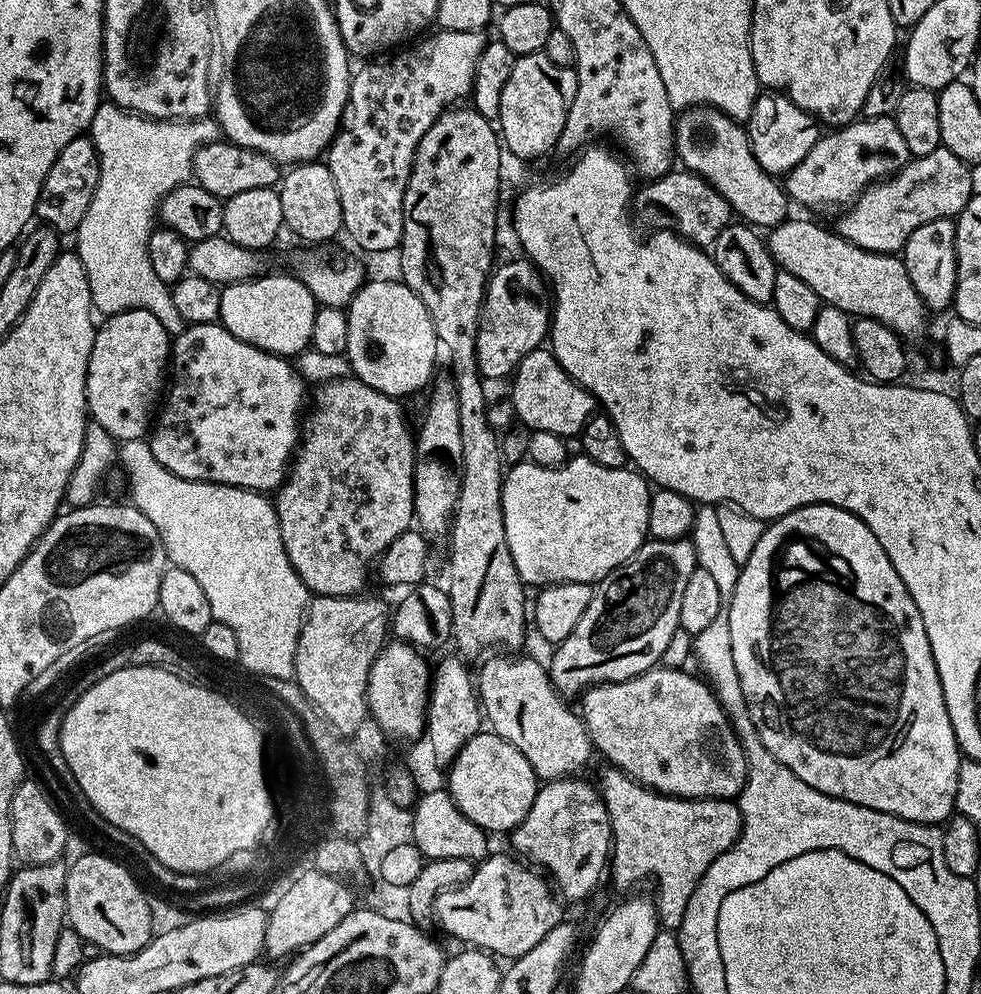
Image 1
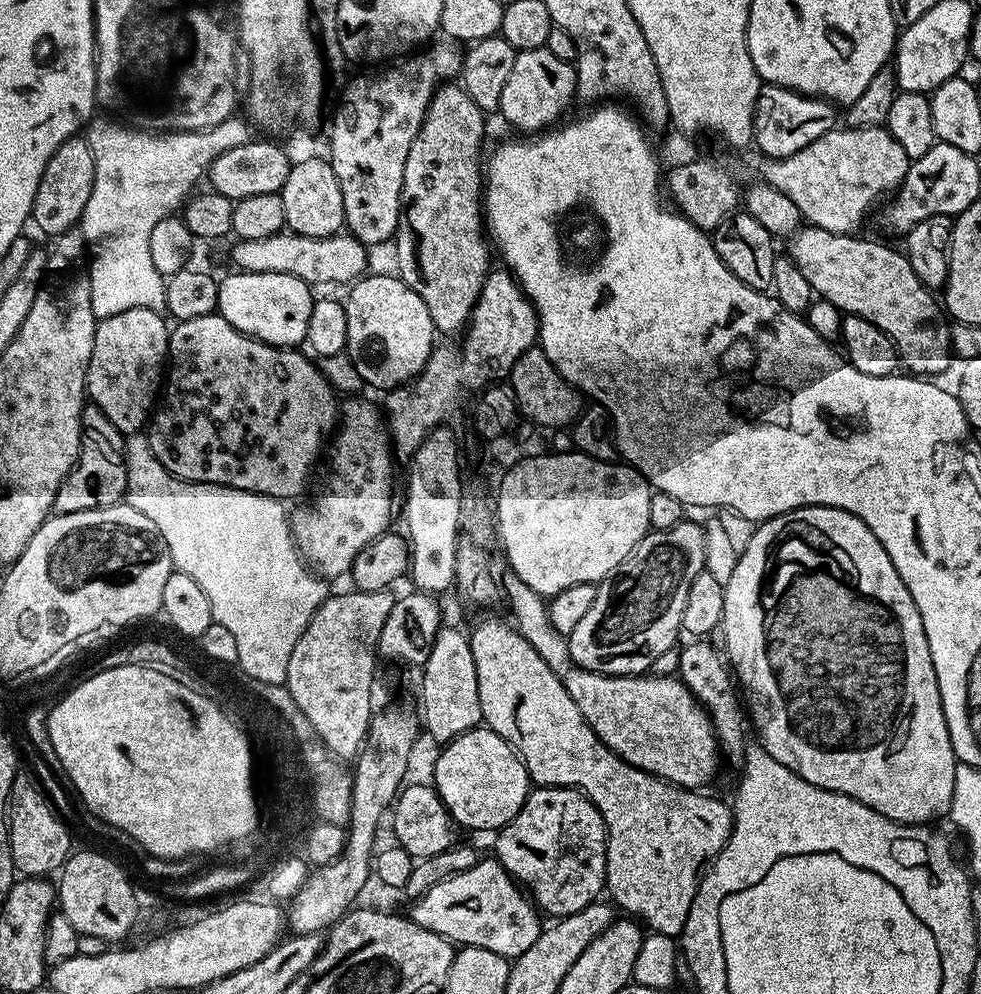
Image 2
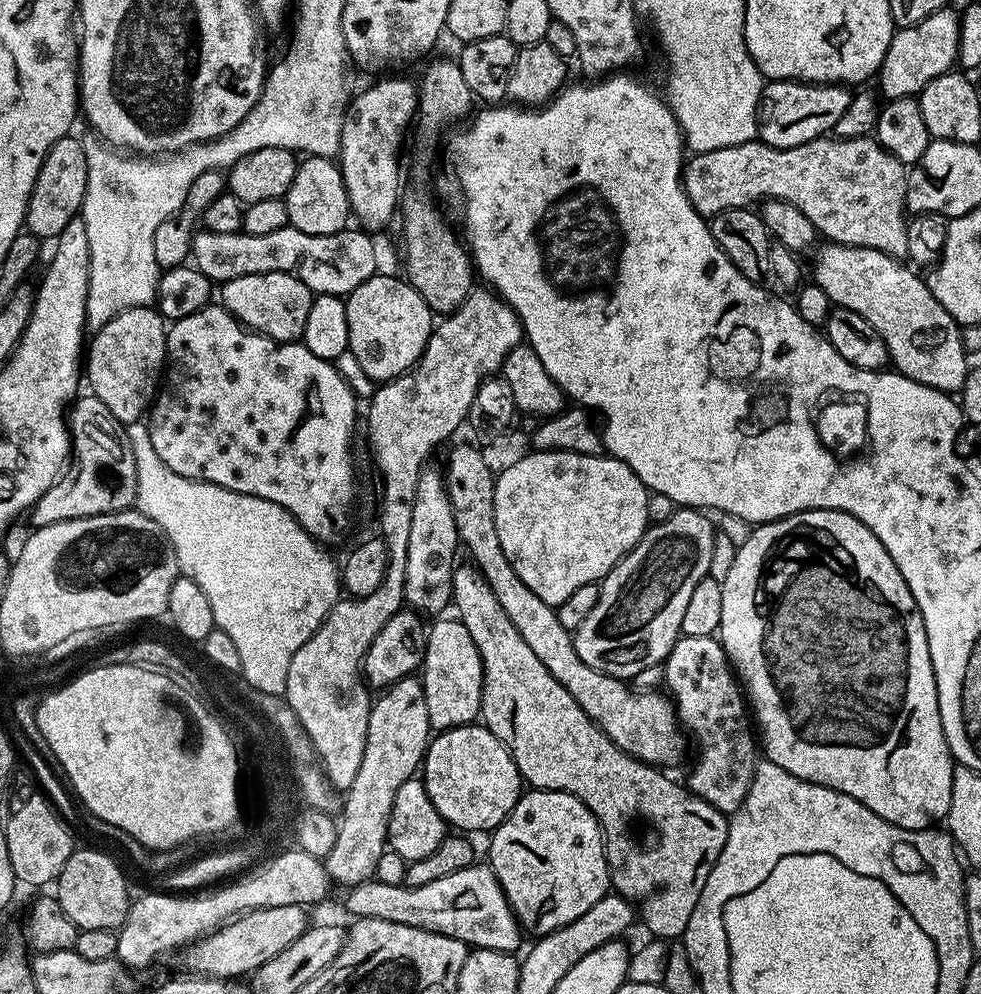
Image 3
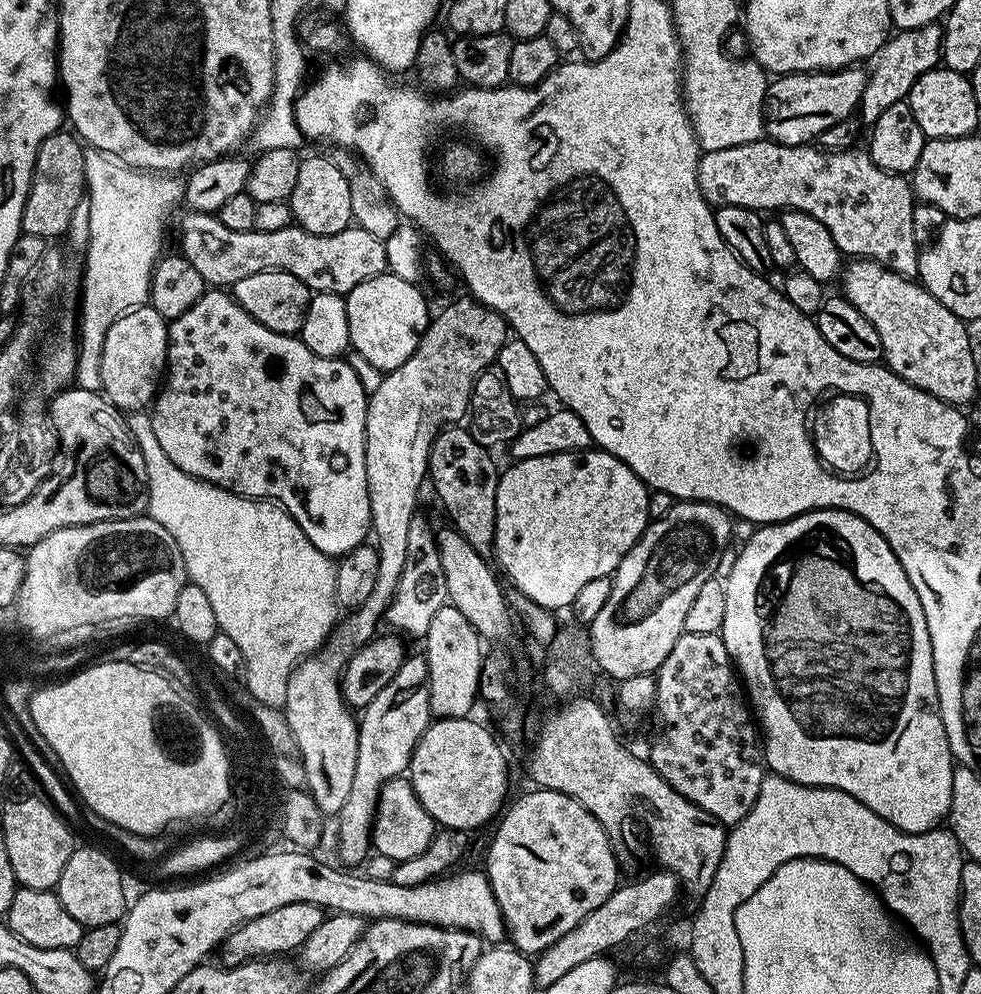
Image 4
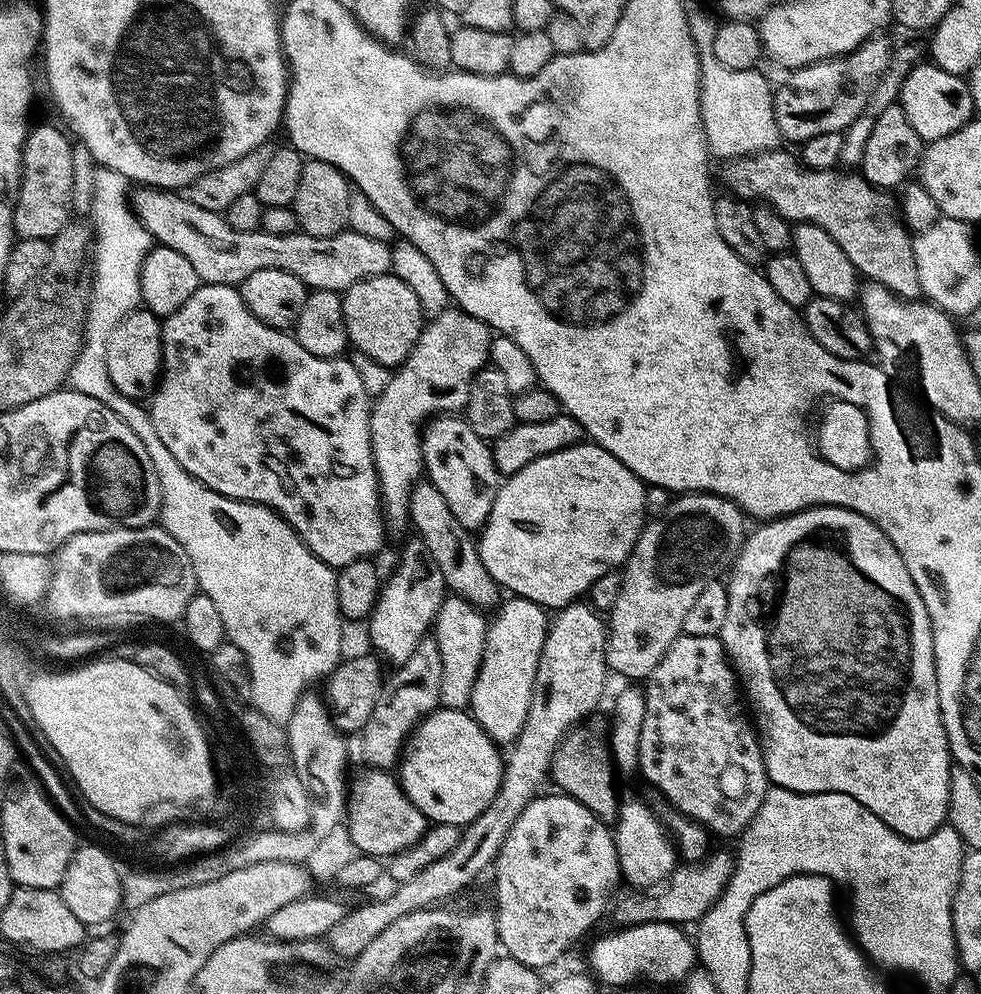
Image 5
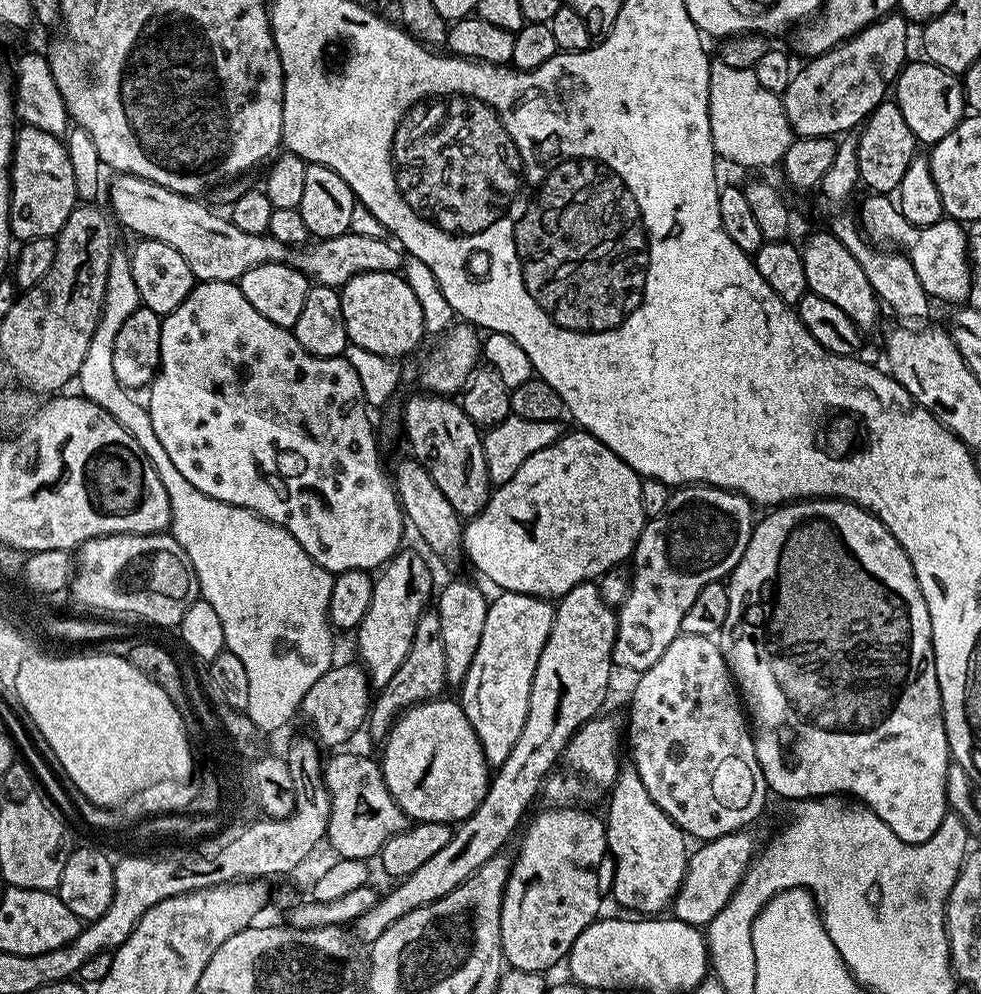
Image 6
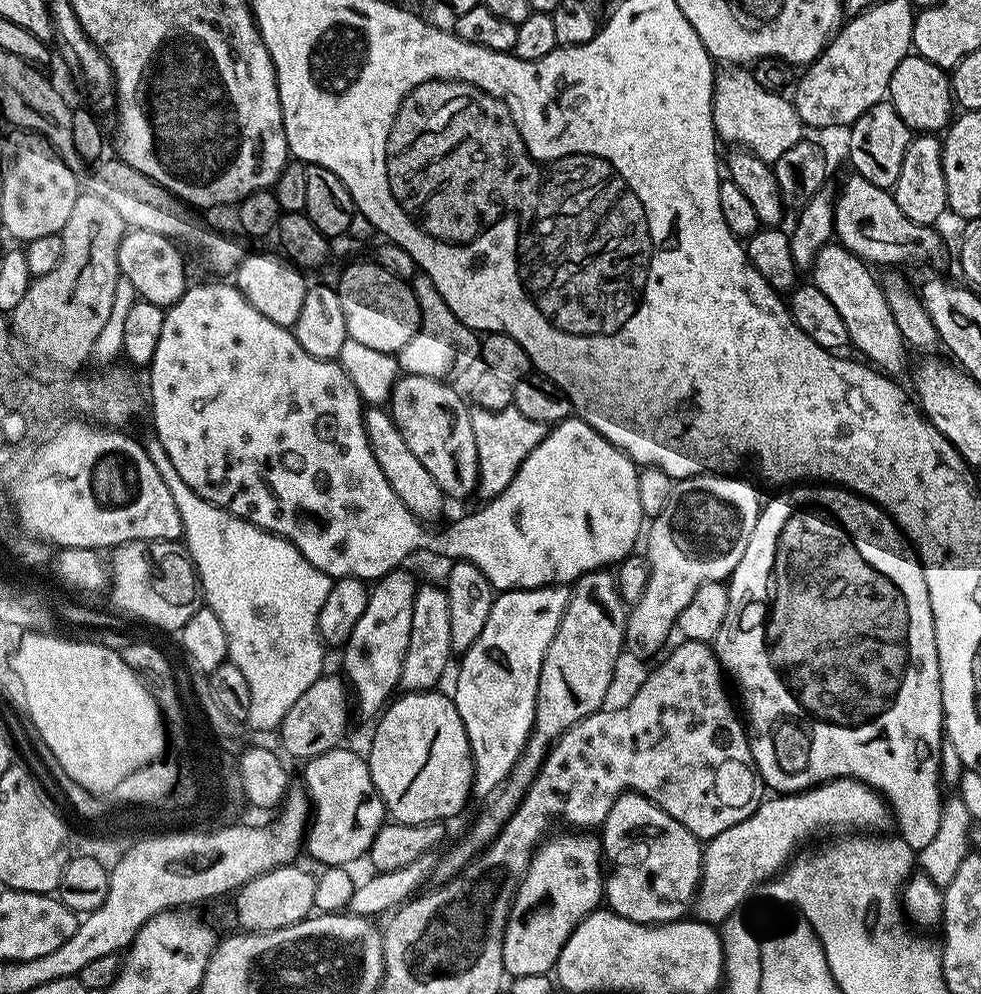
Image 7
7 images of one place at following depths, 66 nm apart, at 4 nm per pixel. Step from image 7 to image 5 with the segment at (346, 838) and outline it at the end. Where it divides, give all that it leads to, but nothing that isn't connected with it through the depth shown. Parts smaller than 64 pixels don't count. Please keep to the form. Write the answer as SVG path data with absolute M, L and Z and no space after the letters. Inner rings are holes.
M369 767L367 771L368 773L360 772L356 777L351 777L350 791L347 793L346 825L357 853L387 858L414 846L414 842L422 838L430 821L424 817L422 810L418 810L418 806L414 806L414 802L410 802L410 798L406 798L399 779L391 771L374 767Z

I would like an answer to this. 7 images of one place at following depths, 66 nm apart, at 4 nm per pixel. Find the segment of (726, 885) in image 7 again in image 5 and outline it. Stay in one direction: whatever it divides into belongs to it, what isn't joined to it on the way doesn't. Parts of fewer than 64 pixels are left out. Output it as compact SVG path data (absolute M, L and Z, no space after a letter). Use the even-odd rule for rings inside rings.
M731 851L716 852L704 857L699 862L684 862L662 884L655 884L643 890L629 891L629 896L624 896L616 904L616 924L627 926L630 924L649 924L650 922L666 922L677 926L695 925L714 906L714 902L724 893L724 887L728 885L728 879L732 877L732 865L734 856Z

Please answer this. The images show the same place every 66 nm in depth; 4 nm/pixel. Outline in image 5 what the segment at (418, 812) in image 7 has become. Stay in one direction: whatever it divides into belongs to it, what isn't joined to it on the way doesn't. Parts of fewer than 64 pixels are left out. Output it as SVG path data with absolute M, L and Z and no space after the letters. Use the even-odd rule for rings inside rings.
M439 707L412 729L402 755L398 761L398 779L406 798L422 810L422 814L433 824L450 822L466 826L474 818L478 818L494 800L498 786L502 782L504 761L501 749L482 730L482 726L467 711L459 708Z

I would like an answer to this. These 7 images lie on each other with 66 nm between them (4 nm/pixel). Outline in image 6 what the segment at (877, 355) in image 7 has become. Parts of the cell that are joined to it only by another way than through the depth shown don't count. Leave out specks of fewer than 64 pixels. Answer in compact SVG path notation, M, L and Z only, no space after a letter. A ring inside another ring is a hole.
M832 231L816 232L802 244L802 262L806 266L809 292L818 294L818 298L826 298L826 302L834 302L834 306L843 310L850 317L850 322L862 330L868 330L879 322L882 305L870 286L870 278L866 278L862 266L858 266L858 258L838 242Z

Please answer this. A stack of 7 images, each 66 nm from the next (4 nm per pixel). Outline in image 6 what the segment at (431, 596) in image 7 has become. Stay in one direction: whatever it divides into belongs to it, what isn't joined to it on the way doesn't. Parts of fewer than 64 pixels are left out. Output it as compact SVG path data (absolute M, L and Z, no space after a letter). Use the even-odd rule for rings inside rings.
M426 610L418 618L418 626L414 626L414 642L410 642L410 654L406 654L406 662L402 662L402 666L398 666L398 671L394 673L394 678L390 678L390 682L386 682L386 686L375 693L366 721L366 732L369 732L376 742L383 741L392 729L396 717L416 704L437 699L447 684L442 618L435 610Z

